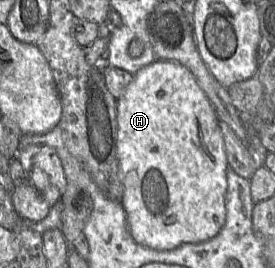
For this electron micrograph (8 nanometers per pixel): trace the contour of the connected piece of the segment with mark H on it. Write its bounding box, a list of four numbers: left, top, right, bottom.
[117,59,228,251]

